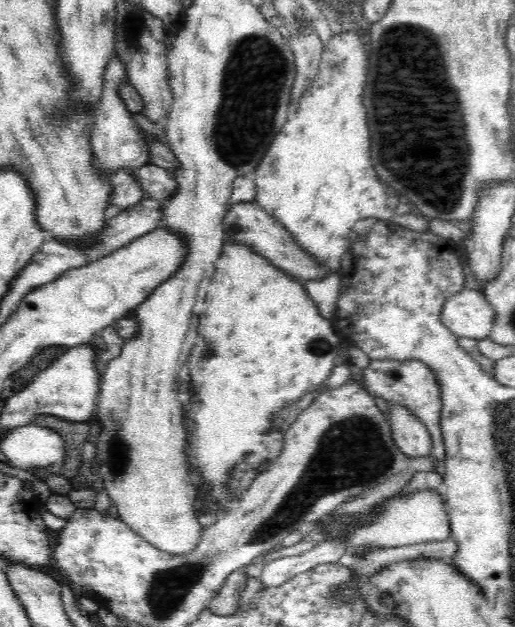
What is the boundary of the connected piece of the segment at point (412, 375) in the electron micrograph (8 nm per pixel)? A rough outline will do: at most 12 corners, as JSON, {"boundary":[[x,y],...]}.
{"boundary":[[371,360],[363,388],[411,409],[444,460],[441,389],[425,363]]}

